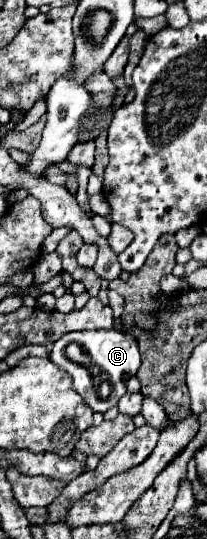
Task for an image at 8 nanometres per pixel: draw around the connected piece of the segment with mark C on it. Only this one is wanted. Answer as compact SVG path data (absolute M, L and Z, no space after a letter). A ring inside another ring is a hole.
M110 329L110 331L80 331L80 333L70 333L62 335L50 351L50 361L58 365L62 371L66 371L72 377L72 389L82 395L86 405L90 405L92 411L108 411L118 403L118 399L126 393L126 381L138 371L140 367L140 353L138 353L138 343L132 335L126 335L122 331ZM68 343L78 343L82 351L90 357L90 363L72 363L64 349Z

